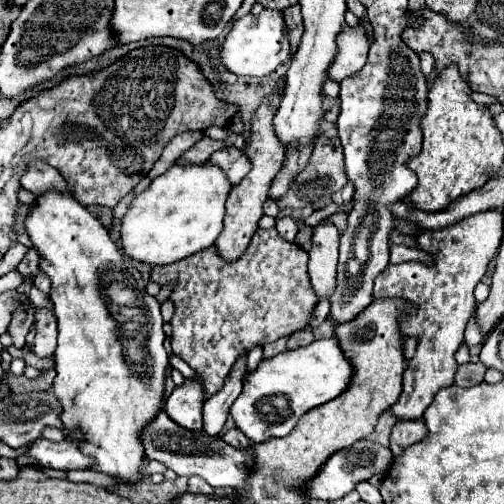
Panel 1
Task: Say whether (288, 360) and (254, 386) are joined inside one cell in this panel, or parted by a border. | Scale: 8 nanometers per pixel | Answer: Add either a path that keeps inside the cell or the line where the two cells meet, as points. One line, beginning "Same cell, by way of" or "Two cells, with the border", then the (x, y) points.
Same cell, by way of (275, 380)

